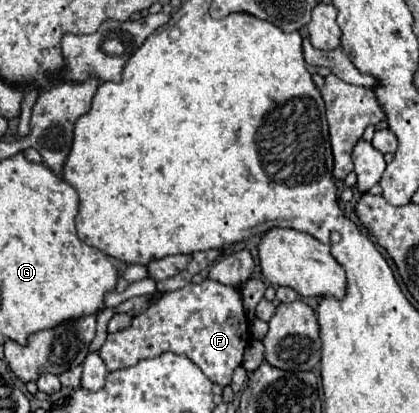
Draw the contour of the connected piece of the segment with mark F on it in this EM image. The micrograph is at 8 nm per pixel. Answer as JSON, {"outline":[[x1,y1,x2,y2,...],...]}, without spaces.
{"outline":[[213,279,195,285,189,283,179,291,163,293,147,311,133,317,127,329,109,333,99,357,109,371,119,371,135,365,141,359,157,357,165,351,191,359,213,383,221,387,231,383,231,373,241,365,243,349,249,343,249,327,241,301,241,293]]}

